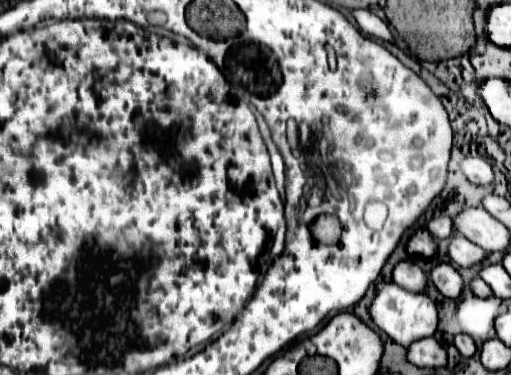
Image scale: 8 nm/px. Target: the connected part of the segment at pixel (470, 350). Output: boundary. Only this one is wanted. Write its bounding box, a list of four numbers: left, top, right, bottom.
[455,334,477,358]

